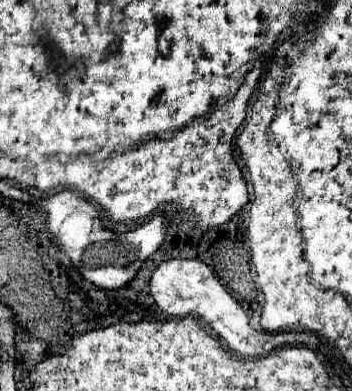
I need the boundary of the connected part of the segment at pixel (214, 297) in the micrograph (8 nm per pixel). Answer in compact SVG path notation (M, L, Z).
M174 258L174 260L162 262L152 274L150 292L156 300L156 306L168 316L204 318L212 326L212 330L228 342L230 350L234 350L240 356L262 356L272 352L272 348L266 350L266 334L270 332L258 332L250 328L248 316L242 310L242 306L216 280L216 276L212 274L212 268L200 260Z

